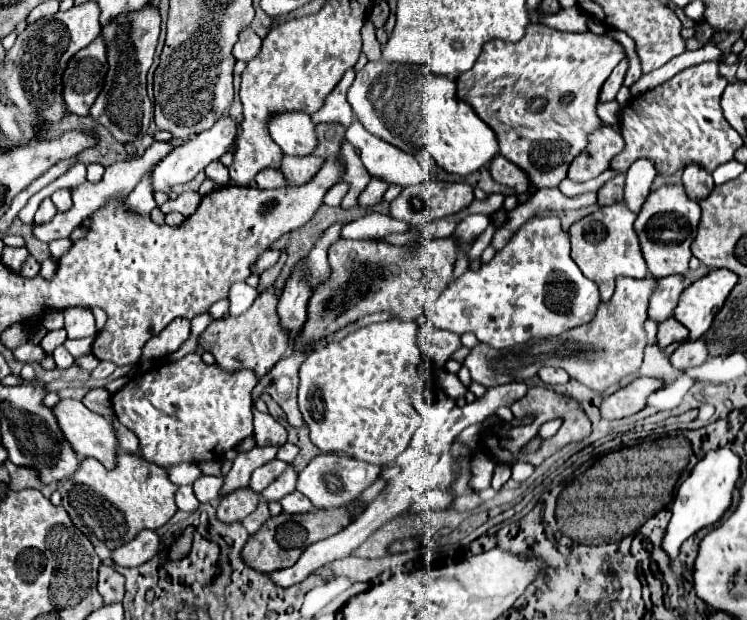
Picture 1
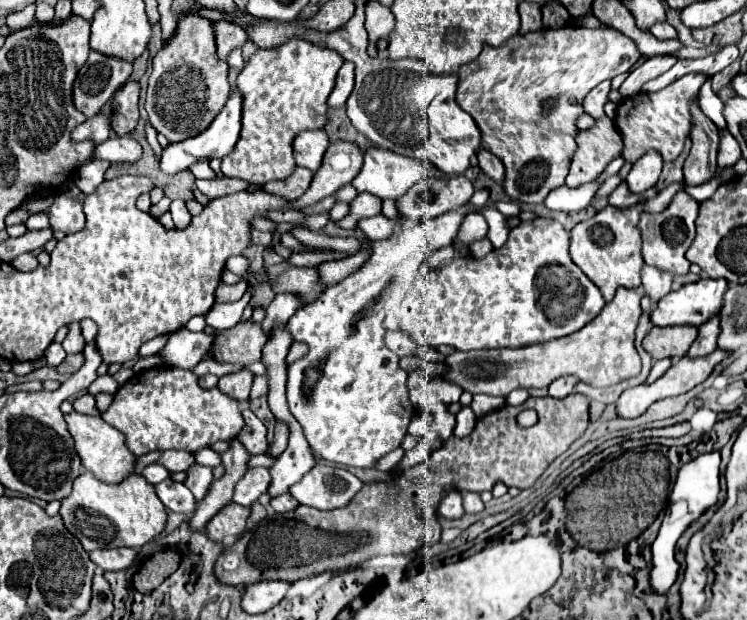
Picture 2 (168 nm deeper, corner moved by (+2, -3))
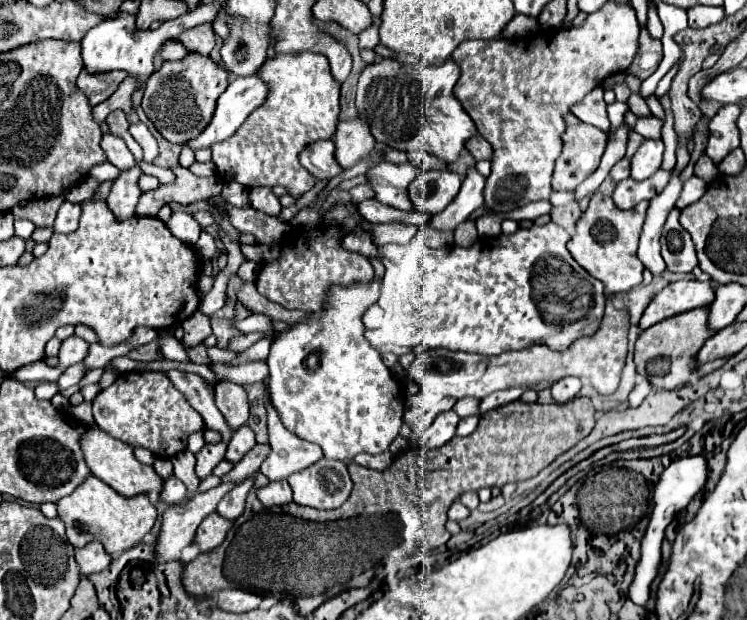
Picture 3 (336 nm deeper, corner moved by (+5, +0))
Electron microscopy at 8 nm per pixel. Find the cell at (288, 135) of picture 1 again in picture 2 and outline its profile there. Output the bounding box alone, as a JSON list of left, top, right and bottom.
[294,130,330,172]

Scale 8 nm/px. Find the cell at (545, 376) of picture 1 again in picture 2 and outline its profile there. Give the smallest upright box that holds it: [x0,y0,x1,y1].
[548,376,578,400]

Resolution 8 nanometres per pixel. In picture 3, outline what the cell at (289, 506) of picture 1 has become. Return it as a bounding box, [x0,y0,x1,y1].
[257,481,293,507]

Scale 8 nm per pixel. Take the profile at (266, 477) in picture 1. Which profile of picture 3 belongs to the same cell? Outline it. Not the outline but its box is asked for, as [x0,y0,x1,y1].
[217,477,255,519]

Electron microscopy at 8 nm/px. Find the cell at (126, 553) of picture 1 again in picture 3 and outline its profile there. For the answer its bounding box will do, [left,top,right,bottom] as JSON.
[75,543,111,575]

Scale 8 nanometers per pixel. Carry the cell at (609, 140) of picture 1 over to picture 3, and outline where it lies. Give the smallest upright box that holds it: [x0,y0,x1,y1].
[553,125,607,191]

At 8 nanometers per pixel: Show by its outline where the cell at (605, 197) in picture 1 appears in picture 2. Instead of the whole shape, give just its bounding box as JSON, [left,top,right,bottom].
[608,182,658,208]

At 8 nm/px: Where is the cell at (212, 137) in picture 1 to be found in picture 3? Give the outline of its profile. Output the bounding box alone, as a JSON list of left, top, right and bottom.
[185,75,265,151]

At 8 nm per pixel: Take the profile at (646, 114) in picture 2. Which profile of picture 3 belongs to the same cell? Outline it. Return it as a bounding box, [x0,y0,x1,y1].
[635,115,663,139]

